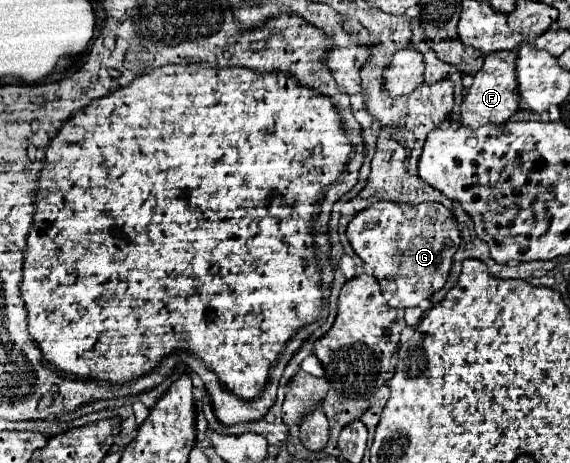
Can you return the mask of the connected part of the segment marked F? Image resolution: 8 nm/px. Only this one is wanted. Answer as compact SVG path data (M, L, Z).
M497 51L485 57L483 67L473 77L473 85L467 89L467 95L461 101L461 125L479 129L483 125L501 125L505 123L517 109L519 97L515 87L515 59L517 51Z

